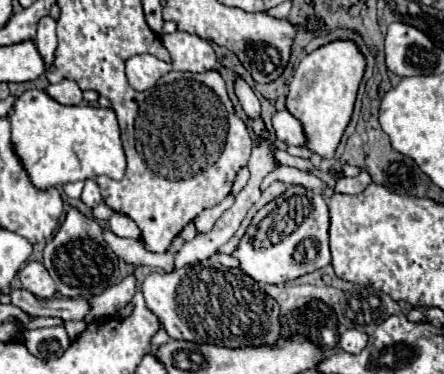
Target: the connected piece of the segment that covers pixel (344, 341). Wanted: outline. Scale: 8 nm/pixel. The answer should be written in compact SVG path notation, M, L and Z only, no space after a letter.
M347 329L345 333L341 333L339 337L339 349L343 349L345 353L351 353L351 355L357 355L365 349L367 345L367 335L357 331L357 329Z

